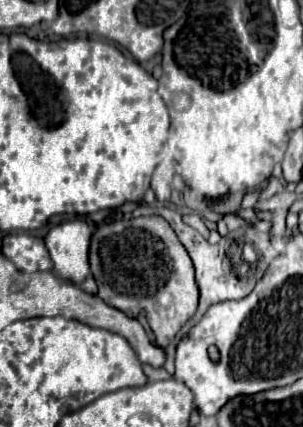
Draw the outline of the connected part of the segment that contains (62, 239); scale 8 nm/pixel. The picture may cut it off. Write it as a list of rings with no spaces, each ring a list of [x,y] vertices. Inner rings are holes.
[[[82,219],[64,221],[48,231],[46,247],[54,261],[54,271],[62,279],[82,283],[90,273],[88,247],[92,233],[94,229]]]

